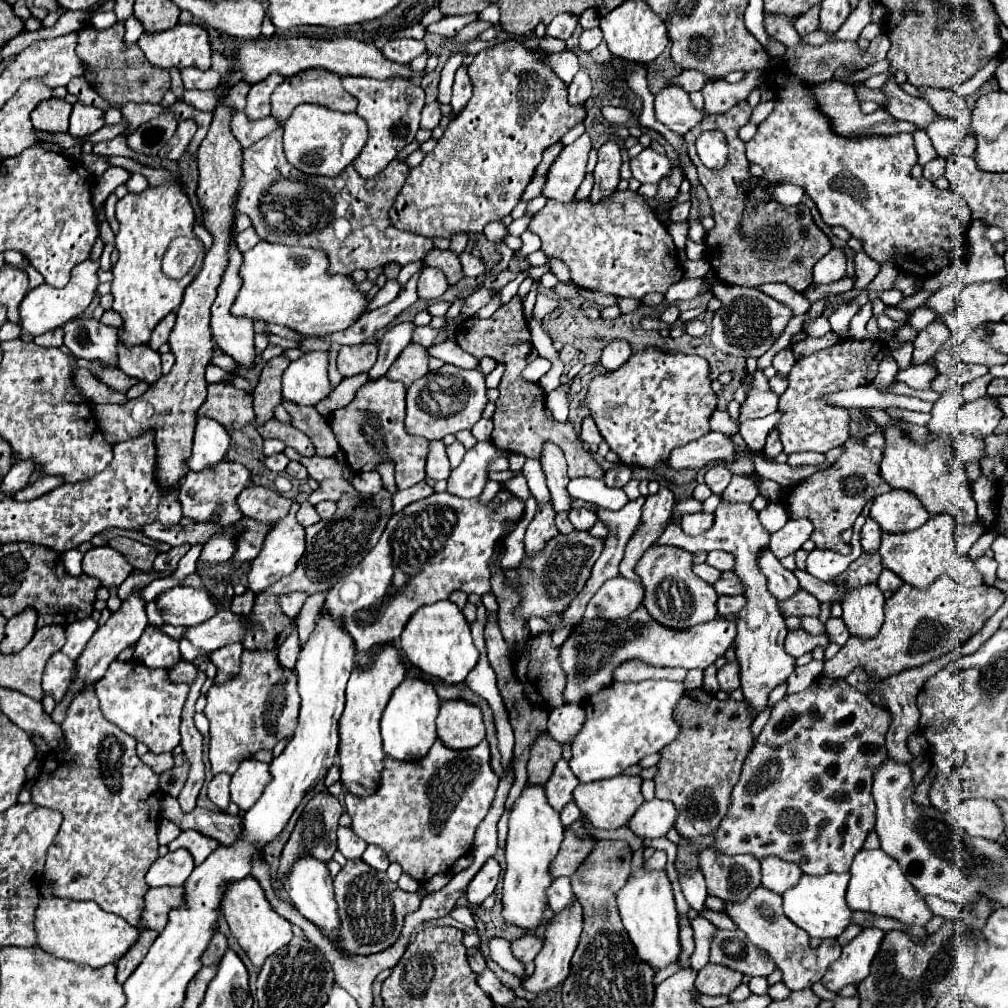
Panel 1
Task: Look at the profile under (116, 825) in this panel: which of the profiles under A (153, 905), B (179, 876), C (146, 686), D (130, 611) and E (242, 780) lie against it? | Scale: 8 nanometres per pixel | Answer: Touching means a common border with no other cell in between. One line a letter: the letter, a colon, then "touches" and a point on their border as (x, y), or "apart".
A: touches (144, 906)
B: touches (148, 870)
C: touches (108, 719)
D: touches (81, 688)
E: apart

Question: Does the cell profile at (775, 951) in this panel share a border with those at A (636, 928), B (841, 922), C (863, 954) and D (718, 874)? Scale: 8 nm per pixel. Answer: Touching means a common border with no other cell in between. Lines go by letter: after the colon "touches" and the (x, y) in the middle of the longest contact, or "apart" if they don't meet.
A: apart
B: touches (792, 921)
C: touches (831, 964)
D: touches (743, 899)

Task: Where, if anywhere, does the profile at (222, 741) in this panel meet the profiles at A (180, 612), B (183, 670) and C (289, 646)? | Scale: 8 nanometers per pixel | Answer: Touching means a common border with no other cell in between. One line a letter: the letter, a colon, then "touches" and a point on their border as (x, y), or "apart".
A: apart
B: apart
C: touches (281, 663)

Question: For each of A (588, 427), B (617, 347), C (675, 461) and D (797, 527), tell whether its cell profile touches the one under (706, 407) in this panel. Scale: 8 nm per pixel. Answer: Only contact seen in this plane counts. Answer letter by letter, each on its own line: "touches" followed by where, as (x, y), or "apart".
A: touches (597, 427)
B: touches (619, 366)
C: touches (683, 446)
D: apart

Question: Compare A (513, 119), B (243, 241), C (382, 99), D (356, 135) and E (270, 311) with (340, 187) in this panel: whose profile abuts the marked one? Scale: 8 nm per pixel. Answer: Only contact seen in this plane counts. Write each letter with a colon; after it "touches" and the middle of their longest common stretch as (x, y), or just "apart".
A: touches (392, 207)
B: touches (256, 232)
C: touches (384, 169)
D: touches (301, 170)
E: touches (309, 247)

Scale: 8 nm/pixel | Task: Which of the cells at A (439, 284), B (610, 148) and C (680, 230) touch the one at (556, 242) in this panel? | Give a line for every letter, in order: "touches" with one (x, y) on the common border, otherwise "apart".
A: apart
B: touches (602, 199)
C: touches (671, 237)

